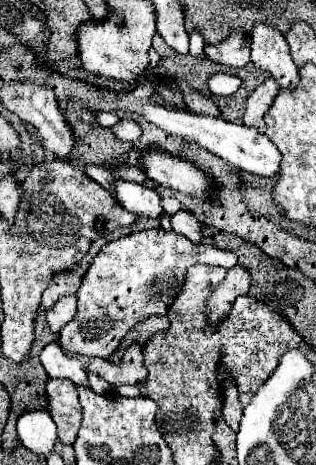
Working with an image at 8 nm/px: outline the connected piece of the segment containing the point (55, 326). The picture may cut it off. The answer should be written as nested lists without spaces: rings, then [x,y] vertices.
[[[65,295],[59,299],[51,309],[47,309],[47,325],[53,333],[59,333],[75,315],[77,311],[77,297],[75,295]]]

